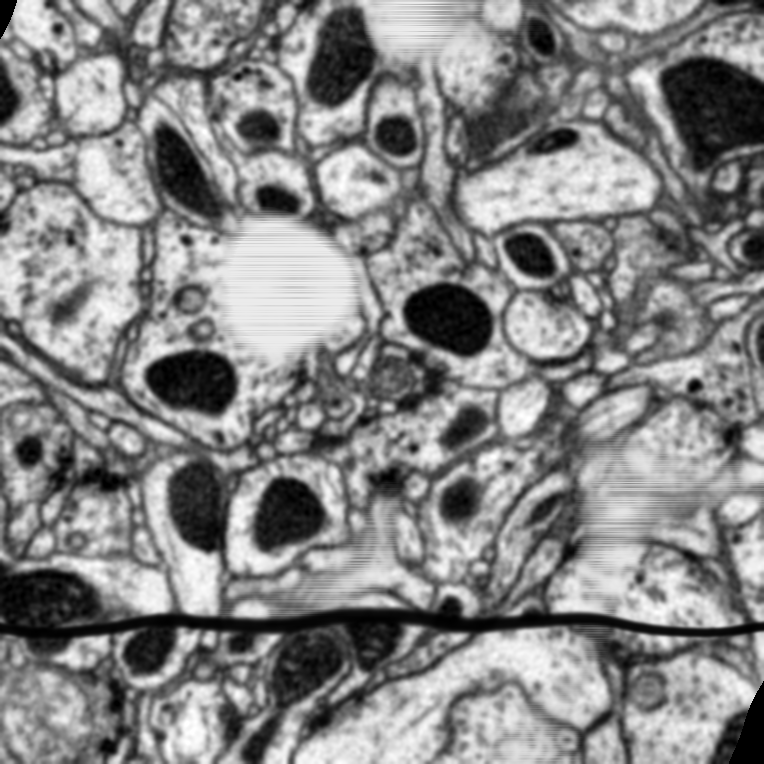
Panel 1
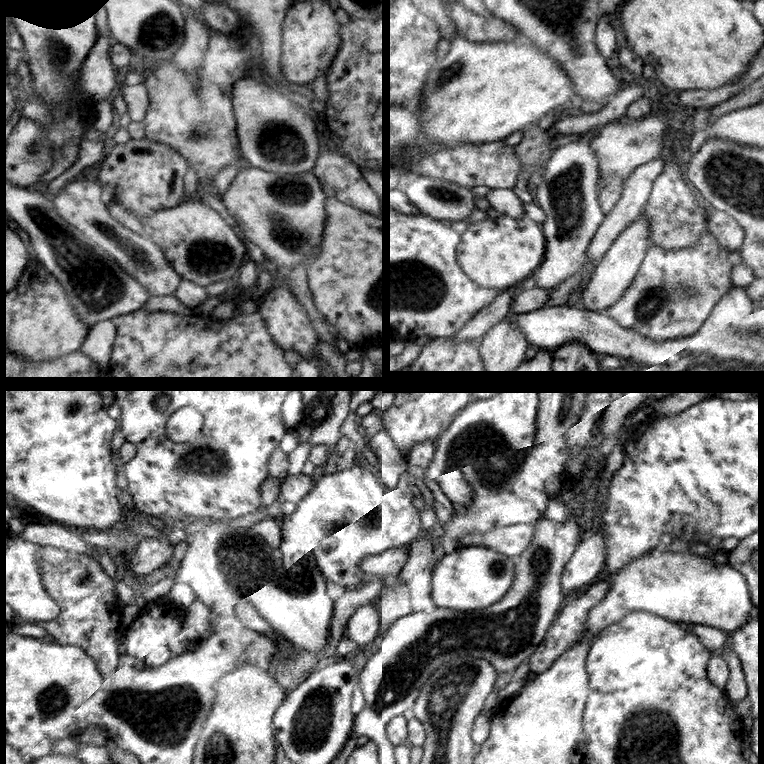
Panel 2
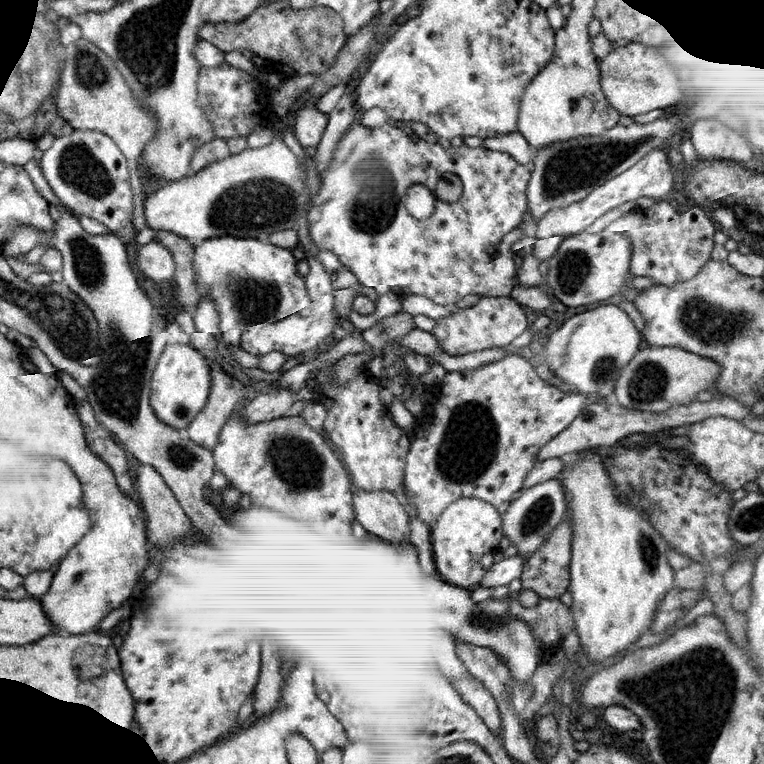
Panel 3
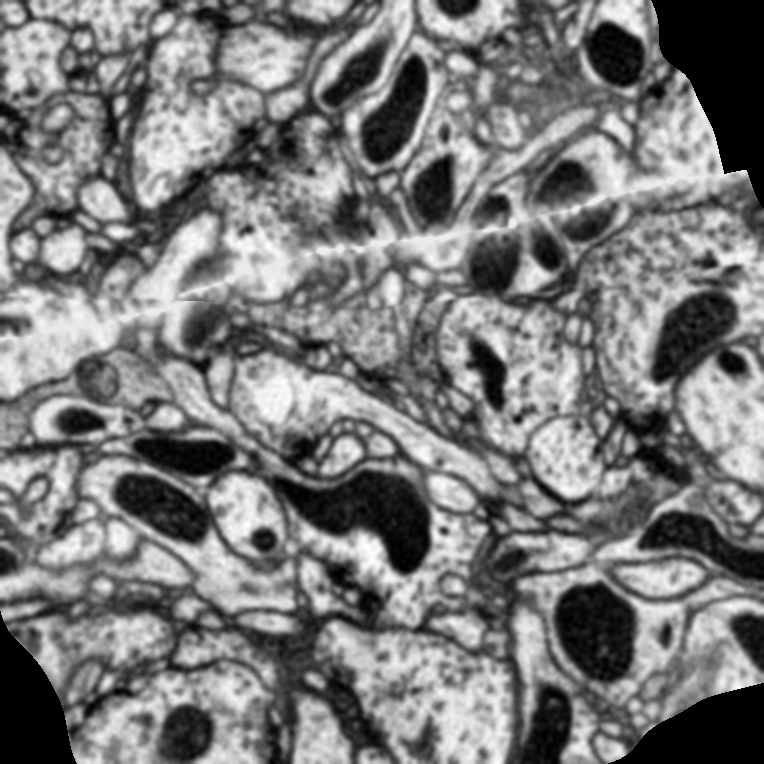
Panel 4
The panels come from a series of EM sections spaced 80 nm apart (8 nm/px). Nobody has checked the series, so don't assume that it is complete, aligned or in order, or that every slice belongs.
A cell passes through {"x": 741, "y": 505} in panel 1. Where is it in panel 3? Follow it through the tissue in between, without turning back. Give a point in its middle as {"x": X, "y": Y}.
{"x": 302, "y": 756}

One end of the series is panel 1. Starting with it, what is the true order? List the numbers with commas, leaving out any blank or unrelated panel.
1, 3, 2, 4

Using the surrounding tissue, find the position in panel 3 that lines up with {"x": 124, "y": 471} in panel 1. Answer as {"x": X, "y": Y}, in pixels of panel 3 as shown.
{"x": 278, "y": 131}

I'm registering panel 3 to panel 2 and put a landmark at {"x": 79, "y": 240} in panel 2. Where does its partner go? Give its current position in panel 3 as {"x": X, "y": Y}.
{"x": 616, "y": 166}

